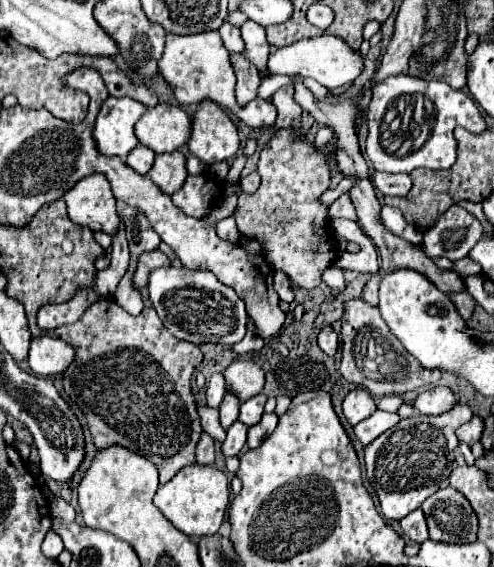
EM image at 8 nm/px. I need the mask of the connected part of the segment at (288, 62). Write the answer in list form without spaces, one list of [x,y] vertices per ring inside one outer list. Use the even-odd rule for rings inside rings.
[[[317,34],[313,38],[303,38],[291,46],[277,48],[275,52],[269,54],[267,62],[271,74],[299,74],[299,76],[309,76],[323,84],[329,90],[337,90],[343,86],[351,86],[355,78],[363,72],[363,56],[357,50],[351,50],[343,38],[329,36],[329,34]]]

